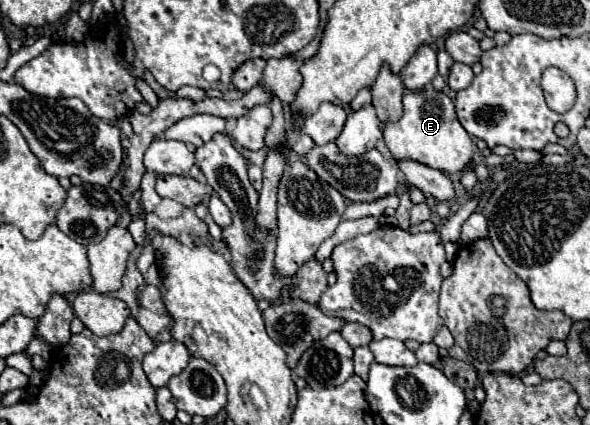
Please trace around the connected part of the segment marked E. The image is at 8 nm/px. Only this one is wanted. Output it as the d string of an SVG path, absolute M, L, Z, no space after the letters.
M427 86L419 94L405 94L401 120L385 126L383 136L395 160L415 160L447 174L461 172L473 158L473 140L455 118L453 100L447 94L437 92L433 86Z

